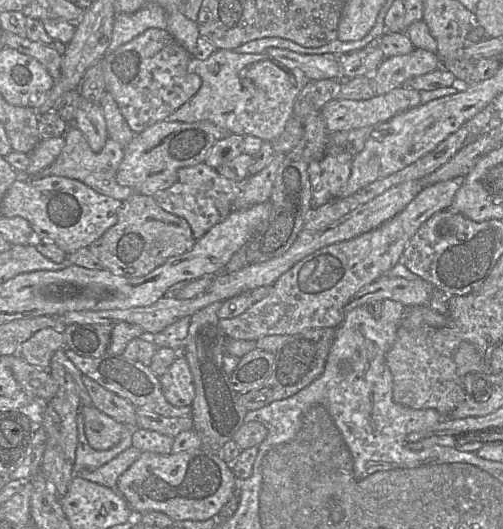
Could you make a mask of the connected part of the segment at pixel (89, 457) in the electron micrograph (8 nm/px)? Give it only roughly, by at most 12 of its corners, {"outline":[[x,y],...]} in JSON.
{"outline":[[77,417],[75,475],[95,470],[133,446],[135,429],[126,427],[113,448],[95,450],[86,437],[84,418]]}

